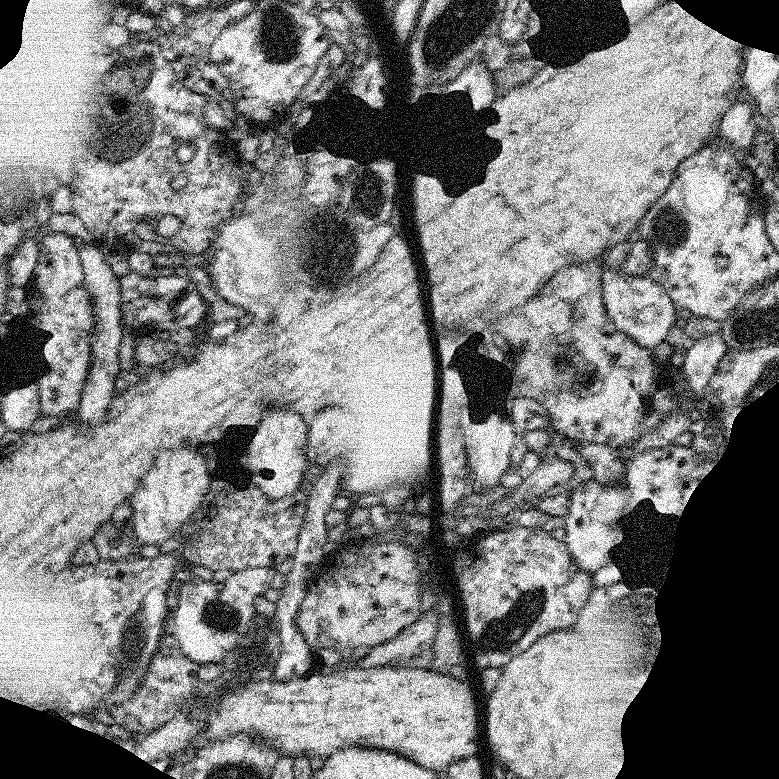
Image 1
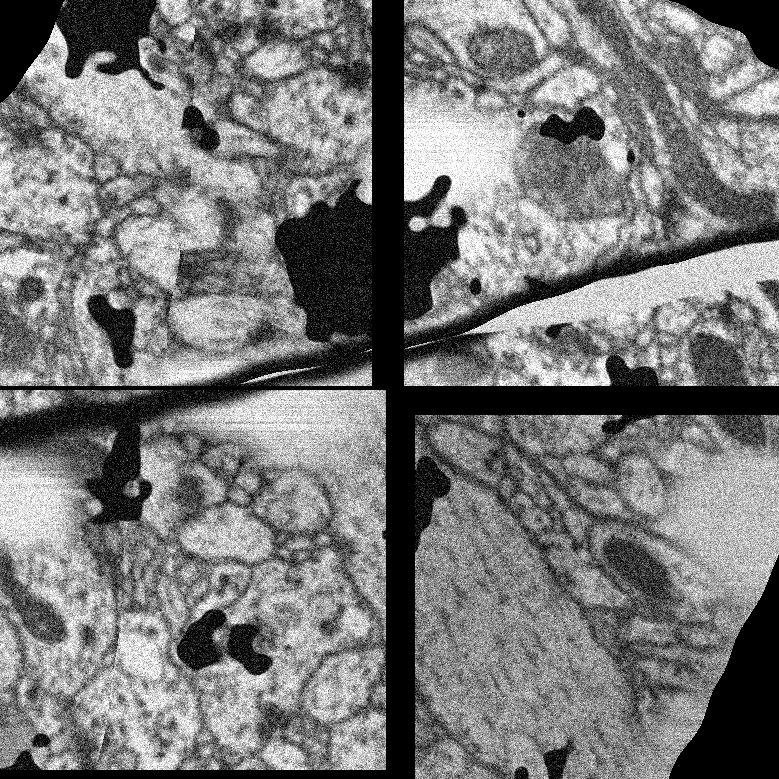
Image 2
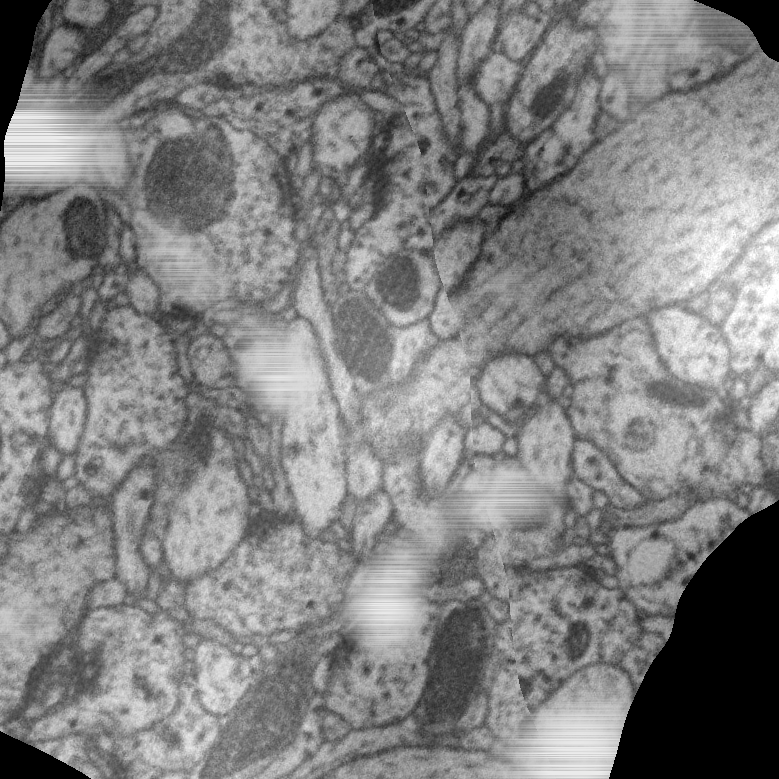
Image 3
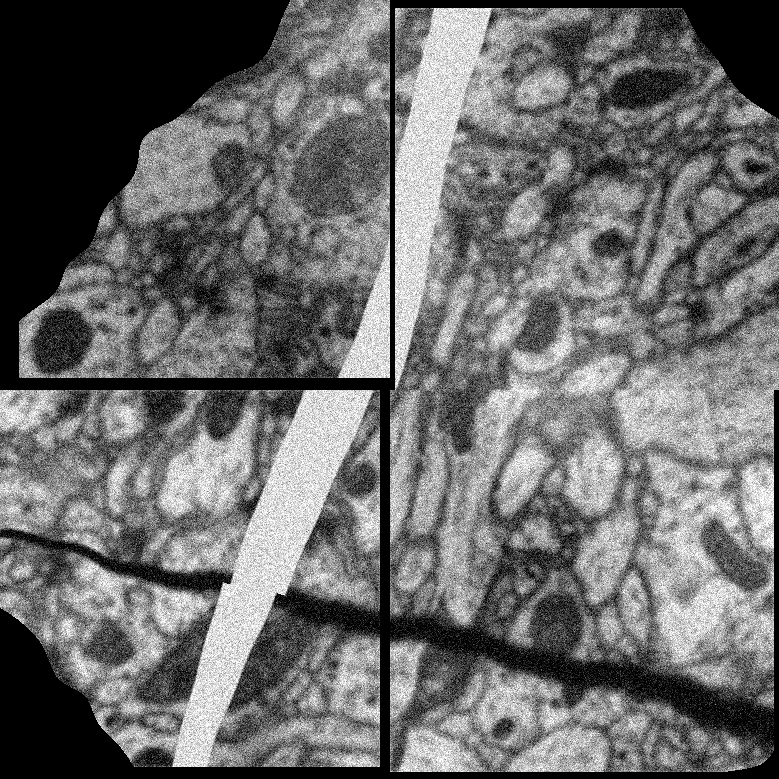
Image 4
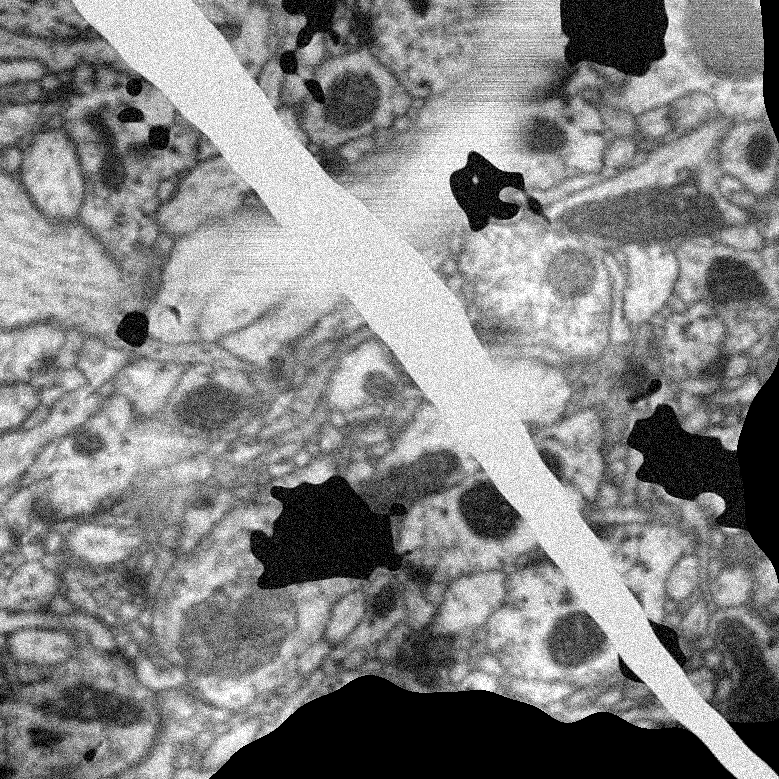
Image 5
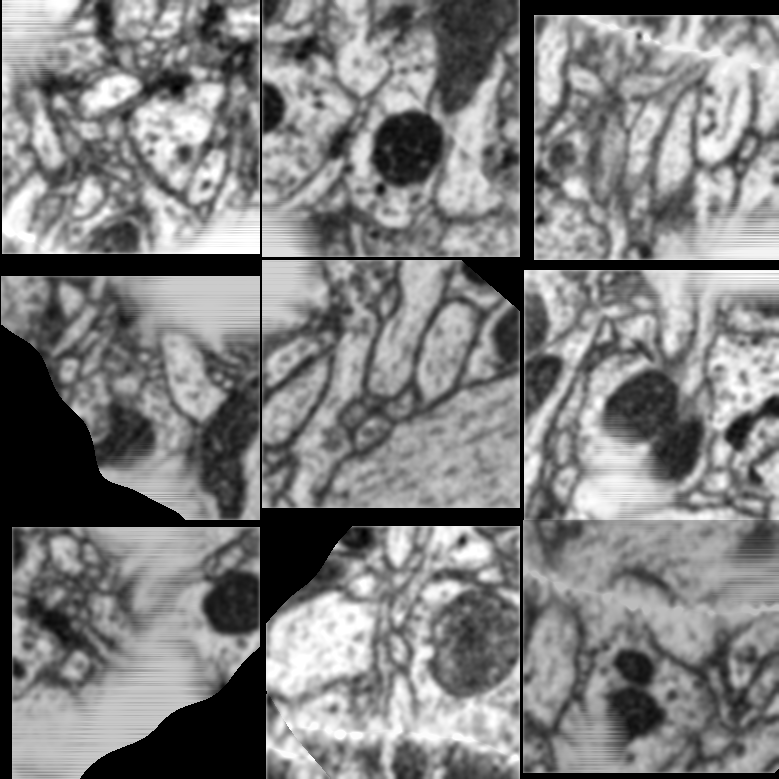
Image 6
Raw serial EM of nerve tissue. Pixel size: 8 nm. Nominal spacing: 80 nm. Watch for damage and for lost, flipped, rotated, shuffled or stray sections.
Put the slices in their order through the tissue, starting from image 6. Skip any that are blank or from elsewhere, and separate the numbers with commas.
6, 5, 4, 3, 2, 1

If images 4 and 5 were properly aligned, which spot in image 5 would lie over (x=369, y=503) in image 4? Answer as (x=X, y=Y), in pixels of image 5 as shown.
(x=381, y=367)

